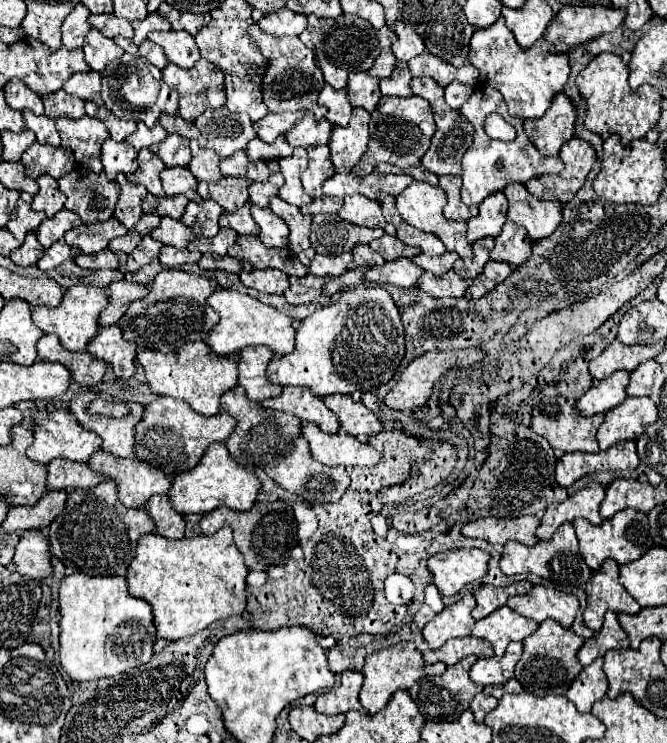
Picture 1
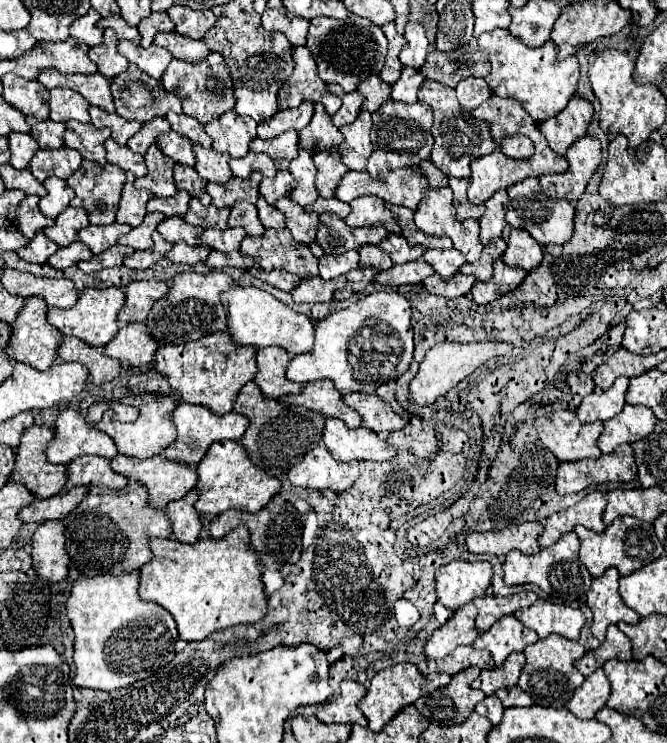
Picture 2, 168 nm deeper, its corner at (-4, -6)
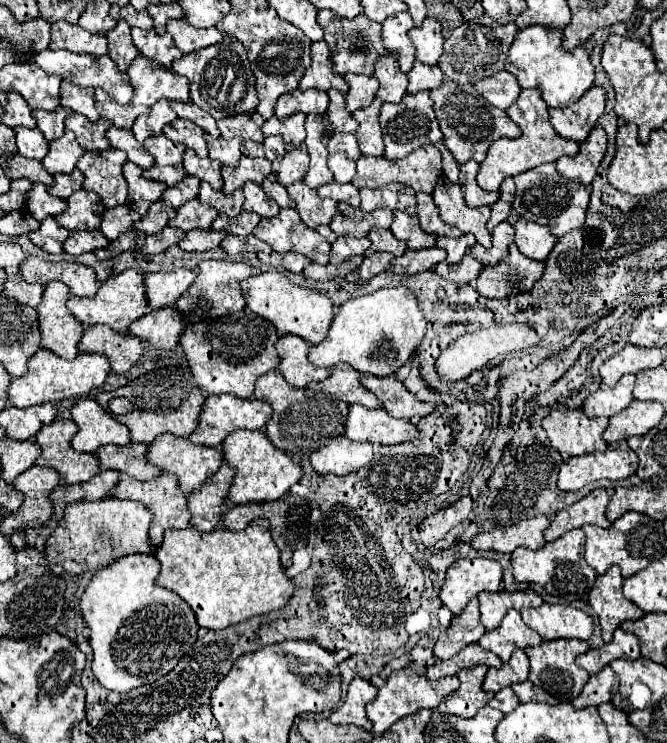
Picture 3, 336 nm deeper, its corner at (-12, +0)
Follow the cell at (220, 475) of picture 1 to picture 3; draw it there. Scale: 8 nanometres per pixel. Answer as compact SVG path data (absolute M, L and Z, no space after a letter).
M236 430L226 436L222 442L224 460L236 470L236 478L230 486L228 498L234 504L250 504L250 502L272 502L290 490L302 478L302 466L296 464L284 450L276 450L270 446L268 436L262 430Z

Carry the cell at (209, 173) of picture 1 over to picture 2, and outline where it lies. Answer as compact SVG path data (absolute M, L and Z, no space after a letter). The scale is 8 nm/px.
M194 146L196 154L196 172L200 178L206 182L216 182L216 184L226 184L232 178L232 172L228 168L228 154L218 154L216 150L206 150L202 146Z

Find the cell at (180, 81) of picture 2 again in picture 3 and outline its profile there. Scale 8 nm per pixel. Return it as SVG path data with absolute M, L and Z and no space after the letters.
M226 36L216 46L208 46L190 54L184 54L180 60L172 62L176 74L190 80L190 100L200 106L204 112L212 114L216 120L228 118L240 112L254 112L258 96L254 88L254 74L250 72L250 62L246 48L232 36Z

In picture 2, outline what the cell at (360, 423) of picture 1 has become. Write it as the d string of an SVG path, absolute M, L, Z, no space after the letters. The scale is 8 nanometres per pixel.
M350 392L344 396L344 404L352 410L360 412L362 426L376 432L376 434L390 434L394 430L402 430L404 420L392 412L388 404L380 400L376 394L362 394Z

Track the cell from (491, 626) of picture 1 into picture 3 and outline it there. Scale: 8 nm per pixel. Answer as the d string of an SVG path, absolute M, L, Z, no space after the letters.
M510 610L502 624L492 630L492 632L486 632L478 644L490 652L494 652L496 656L500 656L502 662L508 662L510 654L516 650L516 648L528 648L528 646L540 646L542 644L542 638L540 634L534 634L534 630L530 630L522 618L520 618L520 612L518 610Z

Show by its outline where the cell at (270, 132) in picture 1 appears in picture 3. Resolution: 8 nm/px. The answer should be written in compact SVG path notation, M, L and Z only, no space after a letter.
M292 90L282 94L276 102L276 116L288 118L296 112L304 114L324 114L328 108L328 94L320 90Z

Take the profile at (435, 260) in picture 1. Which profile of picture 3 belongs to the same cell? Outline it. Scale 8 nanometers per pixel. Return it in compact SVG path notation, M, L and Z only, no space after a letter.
M440 236L438 242L436 242L436 246L438 246L438 248L444 248L444 250L448 252L448 256L446 256L446 262L448 262L448 264L460 262L462 256L466 254L466 250L470 248L466 236L460 236L460 238L446 238L446 236Z

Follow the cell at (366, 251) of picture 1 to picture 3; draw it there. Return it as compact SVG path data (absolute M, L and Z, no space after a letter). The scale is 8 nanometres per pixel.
M380 228L370 230L368 238L370 238L372 246L364 252L364 256L372 256L374 252L390 252L390 254L394 254L394 256L402 256L402 254L408 250L406 242L396 240L390 230L380 230Z

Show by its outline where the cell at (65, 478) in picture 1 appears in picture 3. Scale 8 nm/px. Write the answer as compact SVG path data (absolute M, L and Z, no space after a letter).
M130 442L126 446L102 446L96 452L96 456L102 468L126 472L128 476L138 480L152 480L160 476L162 470L156 468L154 464L148 464L146 452L148 452L148 444Z

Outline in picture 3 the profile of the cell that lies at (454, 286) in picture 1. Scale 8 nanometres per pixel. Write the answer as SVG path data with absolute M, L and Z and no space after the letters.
M466 254L456 266L448 266L446 262L440 262L436 266L436 272L442 278L446 278L450 282L456 282L456 284L462 284L462 282L470 284L470 282L474 282L478 278L480 270L482 270L482 264L478 260L474 260L470 254Z

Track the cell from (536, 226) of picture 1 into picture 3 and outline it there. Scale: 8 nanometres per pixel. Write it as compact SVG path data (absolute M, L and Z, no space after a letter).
M542 164L538 168L522 172L522 174L514 176L514 182L516 182L516 198L514 198L512 210L520 218L548 226L556 238L560 238L584 224L586 208L588 208L588 200L590 200L588 188L582 182L560 176L560 172L556 172L554 164Z

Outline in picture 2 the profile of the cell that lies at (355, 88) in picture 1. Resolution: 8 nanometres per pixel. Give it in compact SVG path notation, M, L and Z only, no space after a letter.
M370 76L360 82L358 92L364 96L364 108L368 112L376 112L390 98L390 86L384 84L380 76Z

